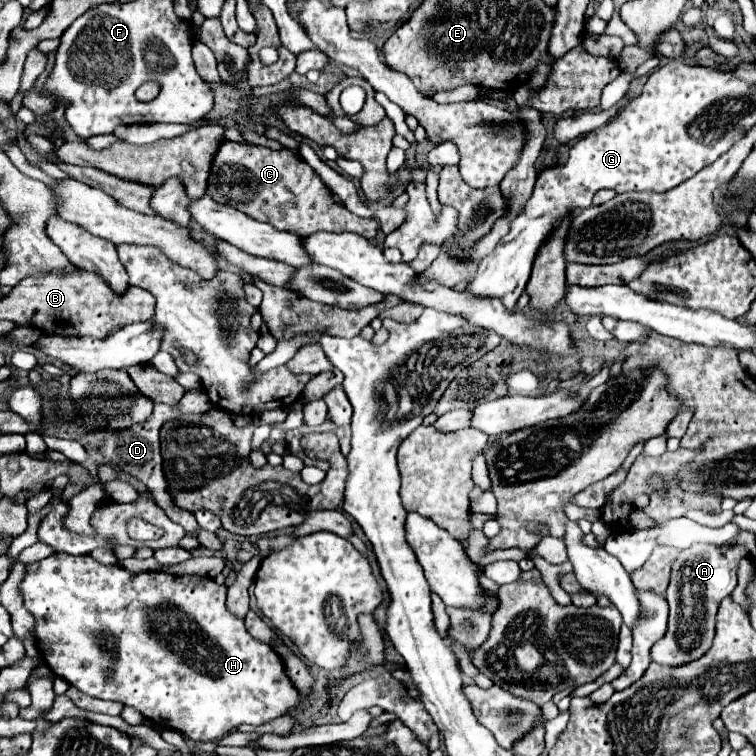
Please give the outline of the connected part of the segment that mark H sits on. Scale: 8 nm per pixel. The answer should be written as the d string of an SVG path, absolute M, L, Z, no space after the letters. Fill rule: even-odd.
M54 552L26 566L20 592L24 606L36 618L40 656L56 676L88 696L134 706L160 728L178 730L190 740L212 742L240 724L260 726L304 708L298 690L284 672L282 658L246 632L244 620L226 610L226 586L218 586L206 576L174 576L152 570L132 574L120 564L104 566L92 556ZM106 668L114 670L112 682L104 680Z

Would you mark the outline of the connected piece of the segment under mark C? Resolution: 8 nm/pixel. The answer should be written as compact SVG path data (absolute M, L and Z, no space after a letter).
M224 140L212 160L206 194L220 204L228 204L248 214L254 220L268 222L278 230L294 232L298 236L308 236L318 230L324 230L356 232L370 240L378 232L378 222L374 218L354 216L342 204L334 202L330 190L324 186L320 176L298 154L288 148L270 150L266 146Z

